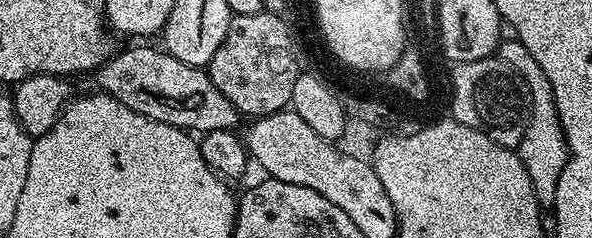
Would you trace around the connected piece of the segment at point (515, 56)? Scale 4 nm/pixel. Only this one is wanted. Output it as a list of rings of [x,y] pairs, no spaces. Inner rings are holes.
[[[518,39],[499,43],[496,55],[526,82],[524,91],[530,102],[530,120],[526,123],[524,137],[518,142],[516,150],[524,169],[528,169],[528,177],[532,181],[532,189],[536,193],[539,206],[544,209],[551,208],[560,173],[564,173],[564,165],[571,156],[566,147],[560,117],[556,113],[552,85],[548,85],[548,77],[544,77],[544,69],[540,69],[536,57],[532,57],[532,53],[528,53],[528,49],[524,49],[524,45]]]

